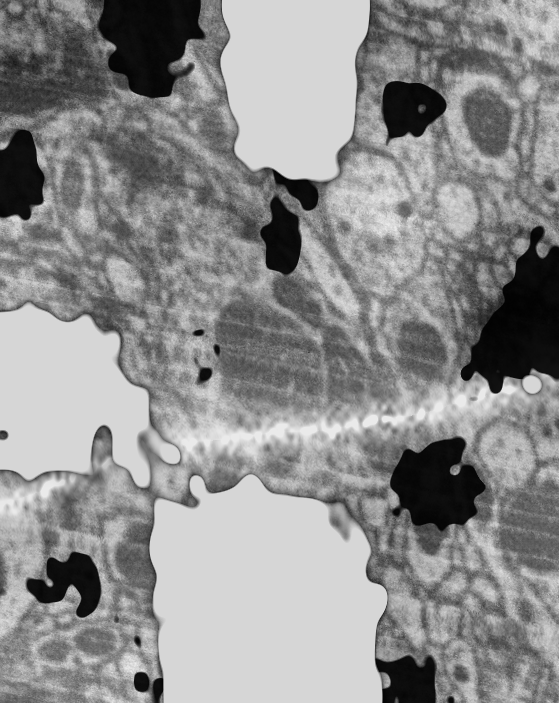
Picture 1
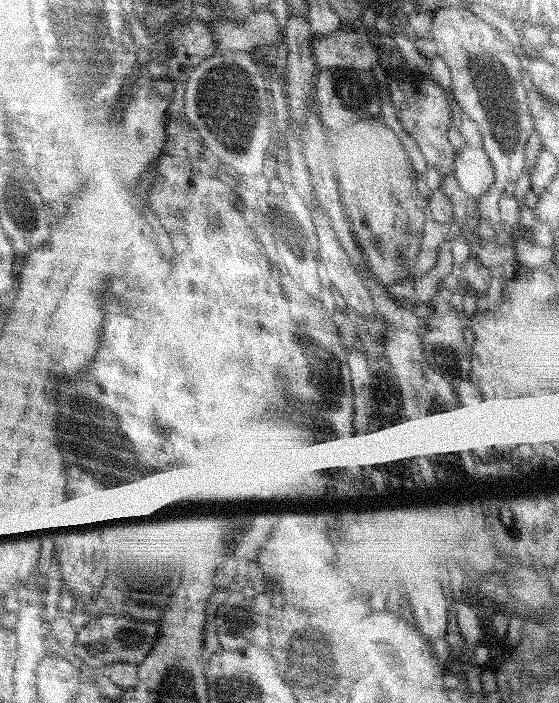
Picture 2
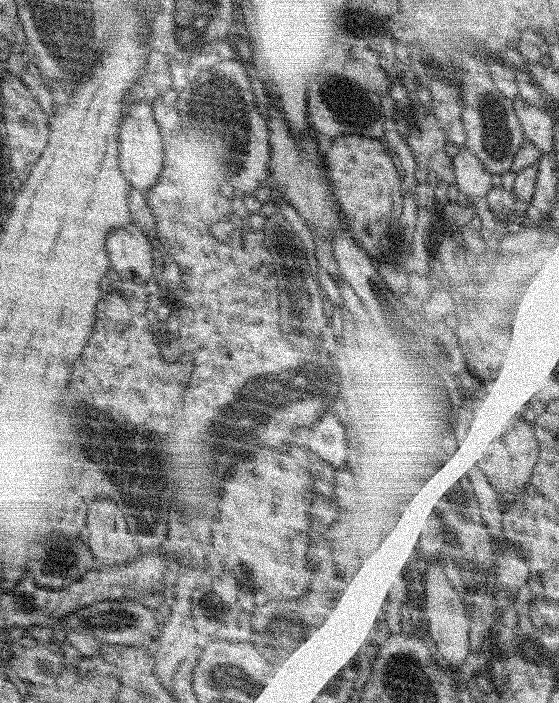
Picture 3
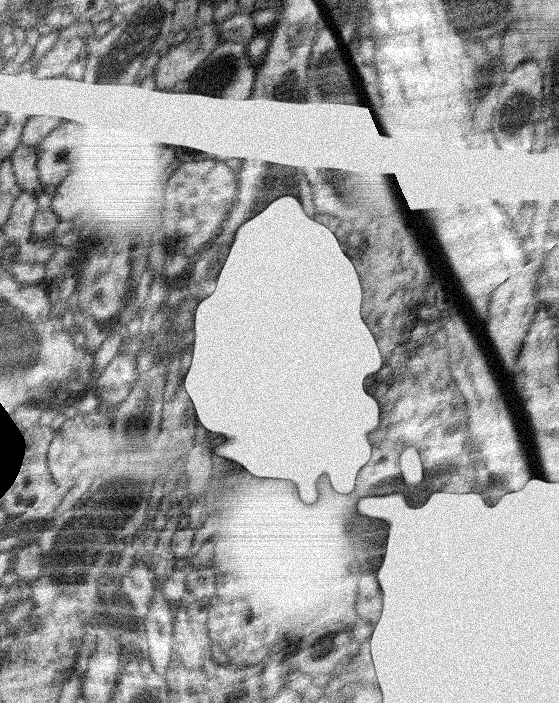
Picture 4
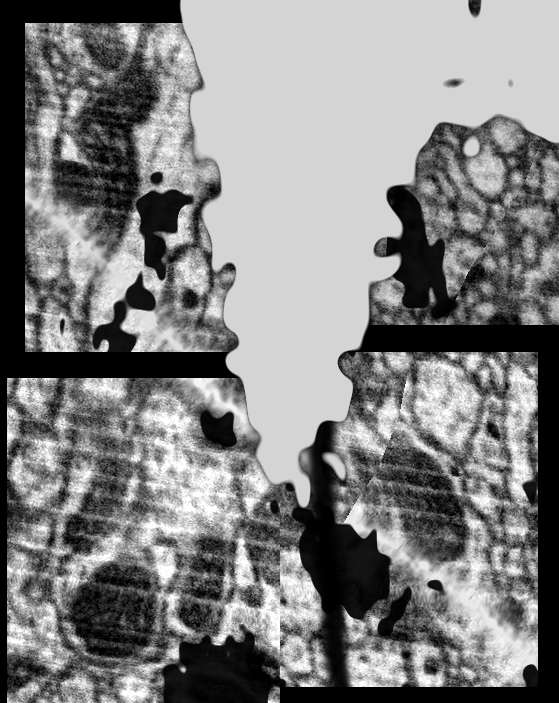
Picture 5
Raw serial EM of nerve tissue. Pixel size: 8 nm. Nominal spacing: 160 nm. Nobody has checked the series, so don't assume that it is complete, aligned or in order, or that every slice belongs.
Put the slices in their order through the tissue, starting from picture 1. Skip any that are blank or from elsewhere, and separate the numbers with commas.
1, 2, 3, 4, 5

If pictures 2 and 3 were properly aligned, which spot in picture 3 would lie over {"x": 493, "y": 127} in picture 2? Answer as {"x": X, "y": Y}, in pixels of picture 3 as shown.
{"x": 481, "y": 141}

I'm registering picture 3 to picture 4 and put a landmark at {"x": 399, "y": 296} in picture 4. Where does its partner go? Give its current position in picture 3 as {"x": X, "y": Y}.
{"x": 194, "y": 278}

